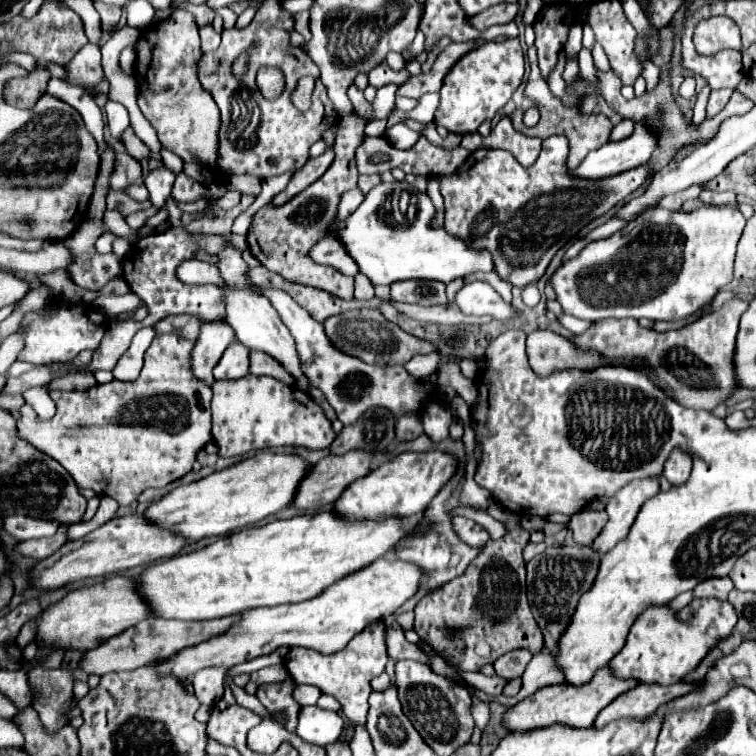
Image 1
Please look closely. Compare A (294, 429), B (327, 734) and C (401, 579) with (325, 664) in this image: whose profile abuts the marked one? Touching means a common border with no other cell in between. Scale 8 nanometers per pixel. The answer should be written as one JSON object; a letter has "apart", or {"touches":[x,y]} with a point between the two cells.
{"A":"apart","B":{"touches":[343,717]},"C":{"touches":[337,650]}}

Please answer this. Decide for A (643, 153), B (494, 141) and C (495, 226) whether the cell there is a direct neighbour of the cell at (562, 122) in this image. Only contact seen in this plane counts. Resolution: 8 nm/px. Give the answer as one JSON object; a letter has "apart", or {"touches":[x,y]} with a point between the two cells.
{"A":{"touches":[588,155]},"B":{"touches":[522,132]},"C":{"touches":[568,146]}}

